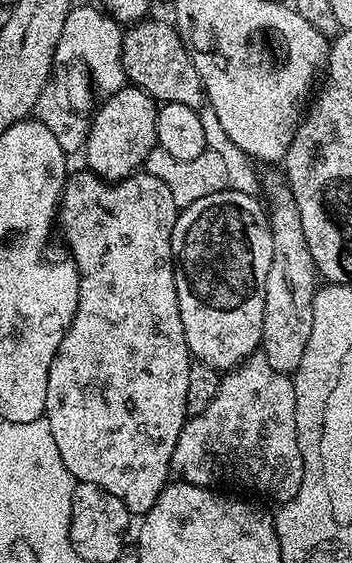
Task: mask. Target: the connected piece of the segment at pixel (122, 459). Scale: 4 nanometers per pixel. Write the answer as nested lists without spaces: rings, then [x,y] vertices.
[[[93,172],[85,173],[71,173],[67,177],[56,219],[60,230],[62,226],[62,234],[66,237],[67,244],[70,245],[69,257],[78,267],[78,307],[64,340],[60,340],[60,348],[48,372],[48,396],[44,420],[52,428],[52,436],[56,440],[56,448],[60,448],[60,460],[64,460],[64,468],[68,468],[68,472],[75,480],[98,485],[112,496],[119,497],[131,515],[144,516],[152,508],[152,504],[156,504],[162,489],[171,481],[172,452],[176,448],[176,440],[180,436],[182,425],[187,420],[188,368],[192,355],[184,340],[184,324],[180,320],[180,304],[176,296],[172,256],[172,228],[178,219],[180,207],[176,204],[176,200],[172,200],[172,192],[167,185],[151,174],[135,172],[118,182],[107,182]]]

